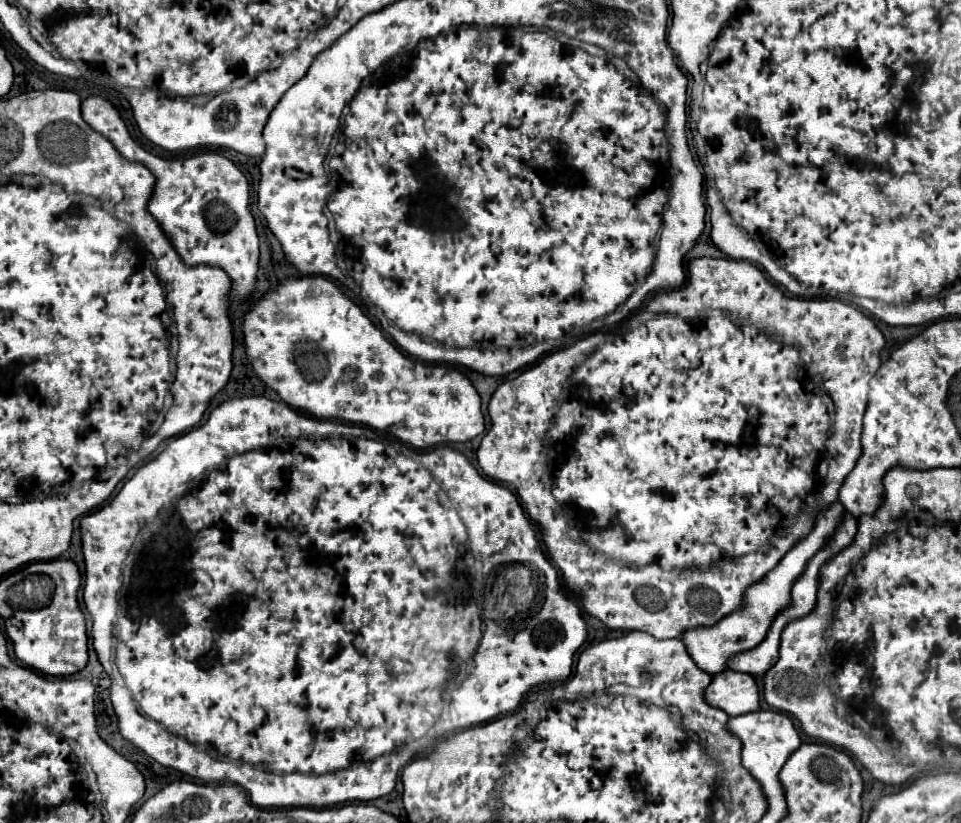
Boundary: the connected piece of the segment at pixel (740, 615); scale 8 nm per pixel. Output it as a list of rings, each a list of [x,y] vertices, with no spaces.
[[[841,503],[831,505],[827,511],[821,511],[821,515],[817,515],[815,527],[813,531],[799,541],[781,561],[779,565],[769,571],[769,575],[765,575],[763,581],[751,585],[745,593],[745,609],[727,615],[725,619],[721,619],[721,623],[713,625],[713,627],[697,627],[697,629],[689,629],[683,635],[683,643],[689,649],[689,655],[693,657],[693,661],[697,663],[697,667],[701,667],[703,671],[715,675],[727,669],[727,663],[741,651],[751,651],[753,647],[757,647],[757,643],[761,643],[765,639],[765,635],[769,633],[769,627],[773,623],[773,617],[779,615],[779,611],[783,611],[789,603],[791,603],[791,587],[793,583],[801,577],[801,571],[805,571],[805,563],[817,553],[821,551],[821,547],[825,547],[825,539],[829,539],[829,535],[833,535],[833,531],[837,531],[837,523],[841,521],[841,515],[845,515],[845,509],[841,507]]]

